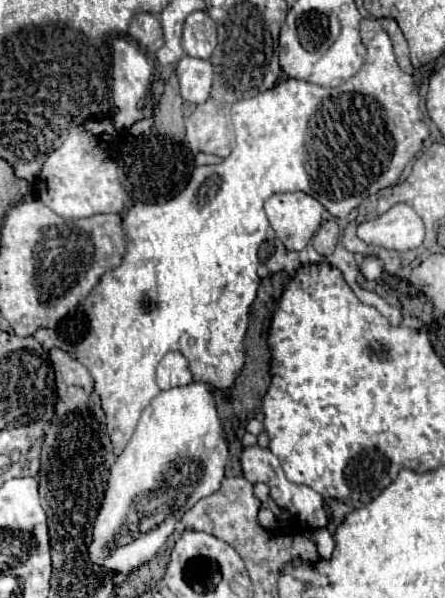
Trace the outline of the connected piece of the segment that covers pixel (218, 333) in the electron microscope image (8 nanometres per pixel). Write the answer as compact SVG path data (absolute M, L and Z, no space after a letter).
M363 19L361 21L361 39L363 39L363 45L367 45L367 59L365 59L361 71L355 77L351 77L347 83L343 83L343 85L339 85L335 89L325 89L325 87L319 87L319 85L313 85L313 83L305 83L305 81L297 81L297 79L287 79L283 83L277 83L273 89L269 89L265 93L259 93L259 95L255 95L251 99L237 101L233 105L233 111L231 111L235 139L237 139L237 145L235 145L233 153L227 159L223 159L219 165L195 167L195 171L193 171L193 175L189 179L189 185L179 195L175 195L173 199L169 199L165 203L155 203L155 205L137 203L123 217L123 231L125 231L125 241L127 241L125 255L121 259L121 265L111 269L111 271L107 271L101 277L99 285L85 299L83 309L85 309L87 317L89 317L89 333L77 345L77 353L75 353L75 357L91 371L91 375L95 379L95 389L97 389L97 393L101 397L101 405L103 405L103 411L105 411L105 417L107 417L107 433L109 433L111 443L115 447L115 455L119 455L127 447L127 443L129 443L129 439L131 439L131 435L133 435L133 431L137 427L137 421L139 421L139 417L143 413L143 409L151 403L153 397L157 397L159 390L160 392L163 391L163 389L159 389L159 383L157 383L157 367L159 367L159 361L169 351L179 351L181 355L187 357L189 371L193 373L193 381L203 381L203 383L209 383L209 385L219 387L219 389L231 387L231 383L235 381L237 373L243 369L243 365L245 365L243 339L245 339L245 333L247 333L247 327L249 327L251 303L255 301L257 289L259 289L259 283L261 283L261 279L257 275L257 267L259 267L257 251L259 251L259 245L263 241L279 238L277 233L275 233L275 229L269 225L269 219L265 215L265 209L263 209L265 201L271 195L277 195L277 193L303 191L303 193L315 197L333 217L343 219L355 207L359 207L359 203L363 199L367 199L369 195L395 185L399 181L405 165L423 147L425 137L429 137L429 127L421 121L419 91L415 87L415 81L413 81L411 75L407 75L407 73L403 73L399 69L399 65L395 61L395 55L393 55L391 39L383 31L381 23L377 19Z

